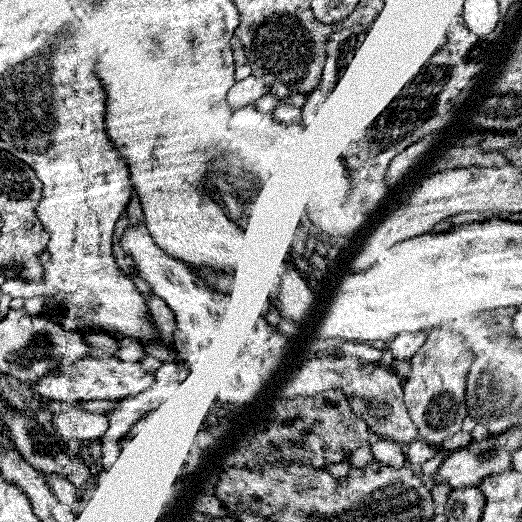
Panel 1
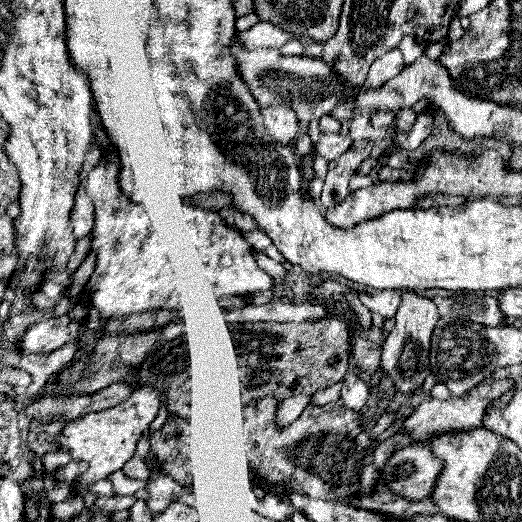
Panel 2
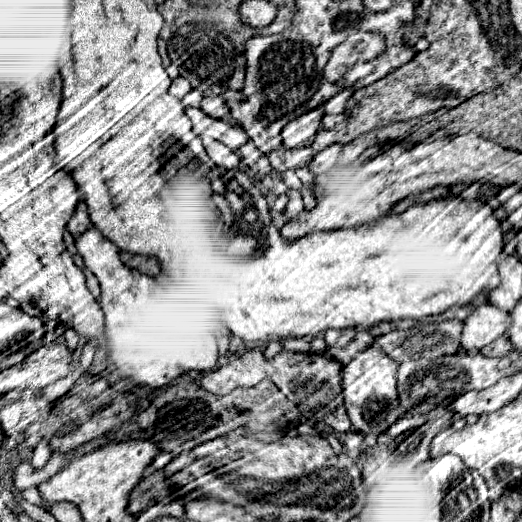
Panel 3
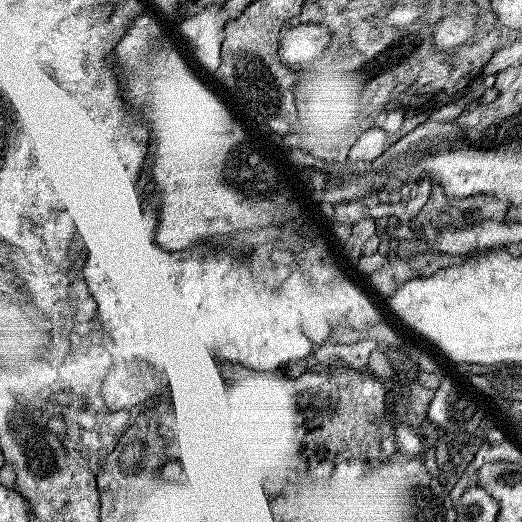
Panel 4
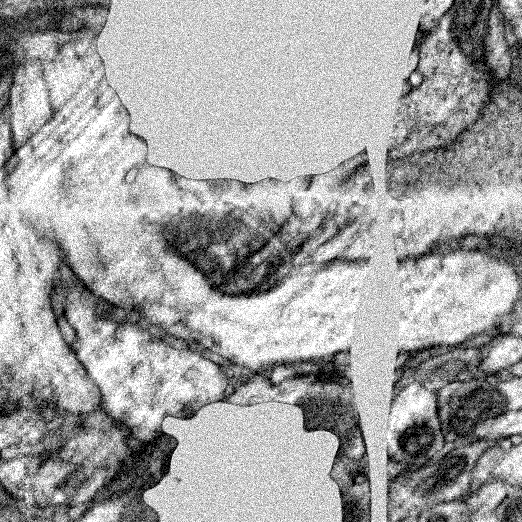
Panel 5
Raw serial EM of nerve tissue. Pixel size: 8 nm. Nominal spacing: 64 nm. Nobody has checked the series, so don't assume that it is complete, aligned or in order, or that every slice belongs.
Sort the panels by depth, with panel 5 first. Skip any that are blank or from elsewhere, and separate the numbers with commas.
5, 3, 1, 2, 4

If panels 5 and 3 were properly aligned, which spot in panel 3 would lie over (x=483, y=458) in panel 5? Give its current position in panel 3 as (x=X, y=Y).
(x=437, y=436)

